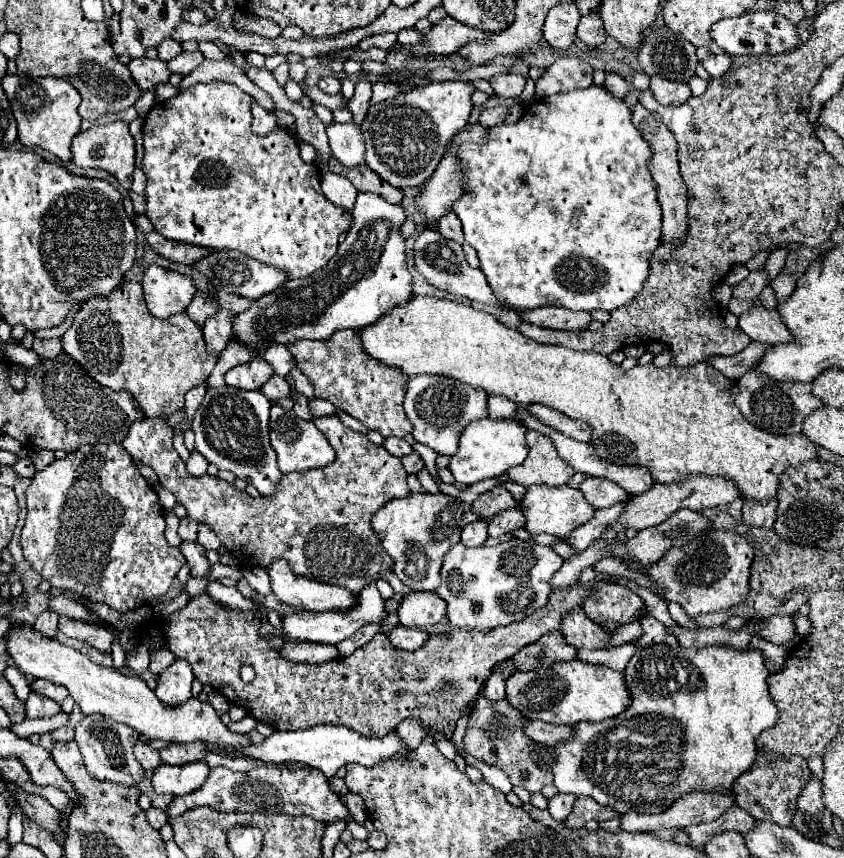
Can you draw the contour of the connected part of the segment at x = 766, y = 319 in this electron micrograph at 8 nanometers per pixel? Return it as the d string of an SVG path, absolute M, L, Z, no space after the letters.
M752 306L748 312L740 316L738 326L744 334L750 336L750 340L756 340L762 344L782 344L792 340L792 334L780 320L780 314L776 308Z

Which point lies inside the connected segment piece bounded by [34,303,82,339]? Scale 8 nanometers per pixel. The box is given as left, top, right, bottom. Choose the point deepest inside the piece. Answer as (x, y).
(57, 332)

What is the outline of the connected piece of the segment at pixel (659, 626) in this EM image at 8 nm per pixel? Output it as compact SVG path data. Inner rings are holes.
M646 614L646 616L640 618L640 624L642 624L642 636L636 638L632 644L650 646L650 644L654 644L654 642L662 642L662 644L668 644L668 646L672 646L672 648L678 646L676 636L668 634L668 630L664 628L664 624L658 622L656 618L652 618L652 616Z

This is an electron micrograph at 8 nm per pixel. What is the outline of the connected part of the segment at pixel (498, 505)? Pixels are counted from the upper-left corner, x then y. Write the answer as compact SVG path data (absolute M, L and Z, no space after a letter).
M496 486L490 492L482 494L474 504L472 504L472 512L480 514L484 520L492 520L500 510L508 510L508 508L516 508L516 500L512 498L510 492L506 492L504 488Z

